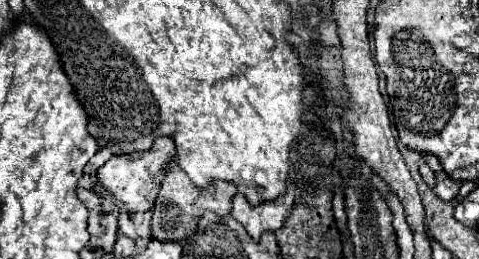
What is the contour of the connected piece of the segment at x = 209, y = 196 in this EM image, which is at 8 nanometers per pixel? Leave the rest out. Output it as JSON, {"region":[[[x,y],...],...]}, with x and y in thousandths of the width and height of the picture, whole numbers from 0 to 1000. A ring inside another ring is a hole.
{"region":[[[361,633],[353,656],[353,687],[336,710],[336,741],[328,757],[324,803],[319,803],[319,842],[315,842],[315,911],[332,934],[374,934],[386,911],[403,903],[411,888],[411,865],[420,834],[436,811],[445,811],[457,834],[482,826],[486,803],[486,757],[491,757],[491,718],[478,703],[449,703],[441,734],[411,734],[395,680]]]}

